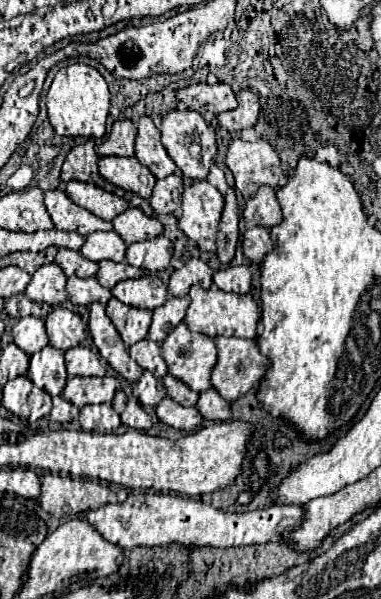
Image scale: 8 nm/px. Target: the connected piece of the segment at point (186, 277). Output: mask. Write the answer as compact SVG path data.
M201 259L187 261L181 269L175 269L169 279L169 293L173 297L185 297L193 285L209 289L213 284L214 271Z

